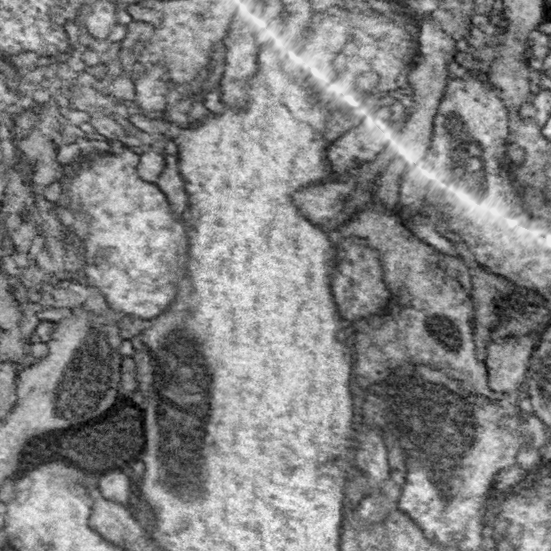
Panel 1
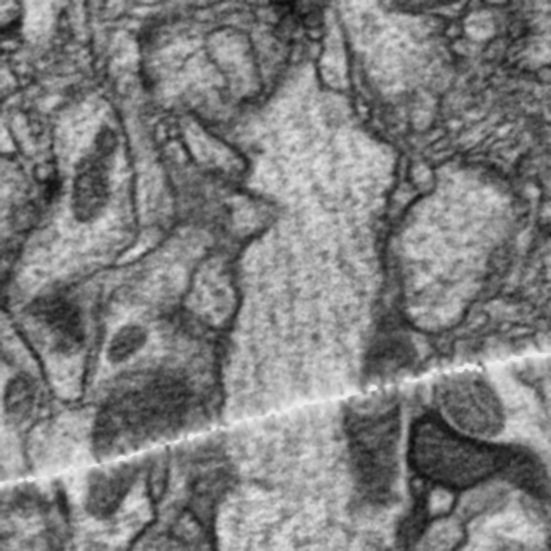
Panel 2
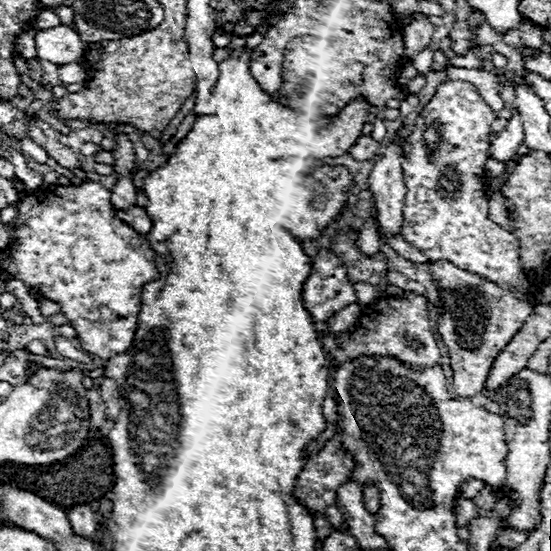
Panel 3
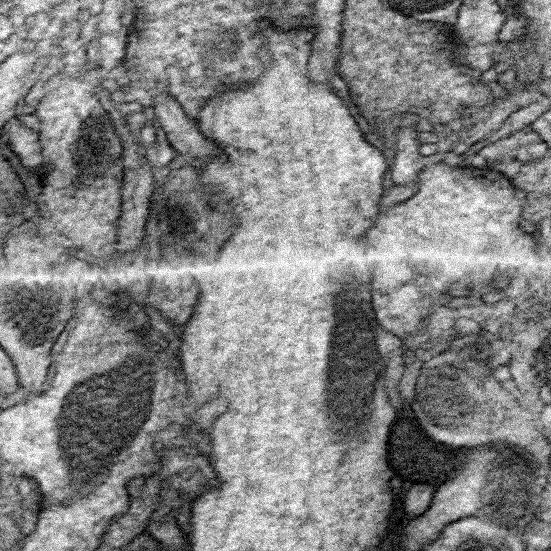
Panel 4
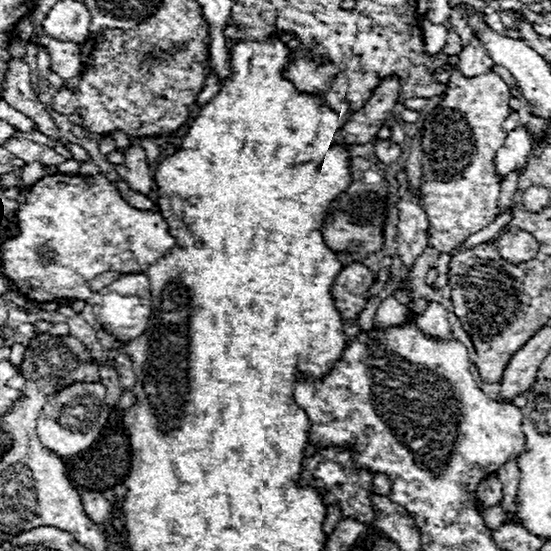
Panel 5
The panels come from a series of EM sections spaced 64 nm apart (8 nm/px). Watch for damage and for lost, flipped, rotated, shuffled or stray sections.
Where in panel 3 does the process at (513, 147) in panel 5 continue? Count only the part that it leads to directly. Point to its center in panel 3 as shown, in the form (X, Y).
(508, 141)

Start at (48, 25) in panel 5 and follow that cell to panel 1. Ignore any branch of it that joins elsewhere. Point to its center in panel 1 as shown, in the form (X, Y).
(99, 23)

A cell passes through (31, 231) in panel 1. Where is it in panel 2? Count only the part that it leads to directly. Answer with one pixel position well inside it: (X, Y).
(550, 269)

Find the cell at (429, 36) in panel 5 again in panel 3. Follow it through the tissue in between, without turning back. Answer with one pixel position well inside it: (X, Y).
(424, 62)

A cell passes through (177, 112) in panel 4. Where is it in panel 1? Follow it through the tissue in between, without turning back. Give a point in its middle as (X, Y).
(360, 145)

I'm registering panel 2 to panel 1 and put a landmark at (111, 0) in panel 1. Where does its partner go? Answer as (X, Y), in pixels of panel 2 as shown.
(465, 13)

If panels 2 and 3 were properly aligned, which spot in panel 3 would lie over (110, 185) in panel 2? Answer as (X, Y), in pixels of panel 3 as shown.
(429, 180)

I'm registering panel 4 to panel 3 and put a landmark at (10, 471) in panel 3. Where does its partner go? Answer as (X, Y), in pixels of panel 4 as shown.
(491, 454)

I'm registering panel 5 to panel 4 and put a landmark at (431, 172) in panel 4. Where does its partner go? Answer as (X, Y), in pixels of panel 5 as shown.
(110, 180)

